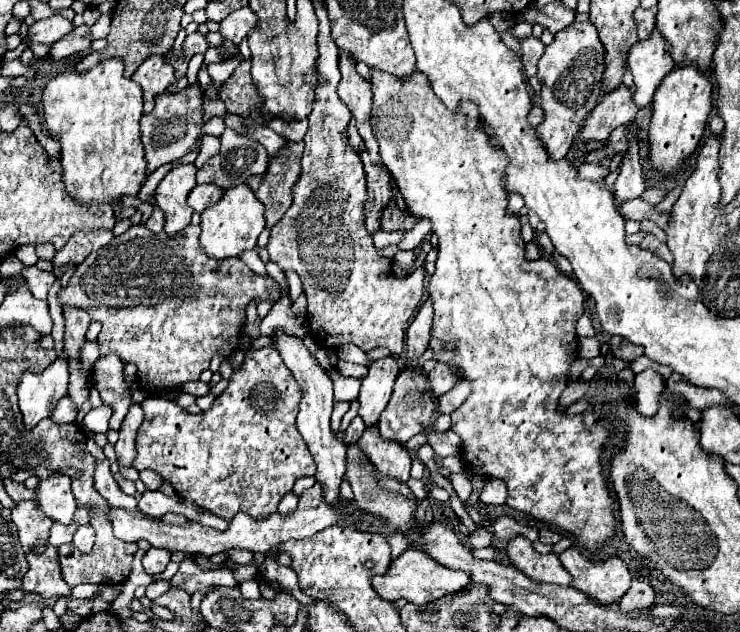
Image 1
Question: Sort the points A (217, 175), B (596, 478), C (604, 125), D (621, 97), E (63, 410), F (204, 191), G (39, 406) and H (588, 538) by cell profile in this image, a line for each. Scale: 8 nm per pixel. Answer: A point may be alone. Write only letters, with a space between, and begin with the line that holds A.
A
B H
C D
E
F
G

